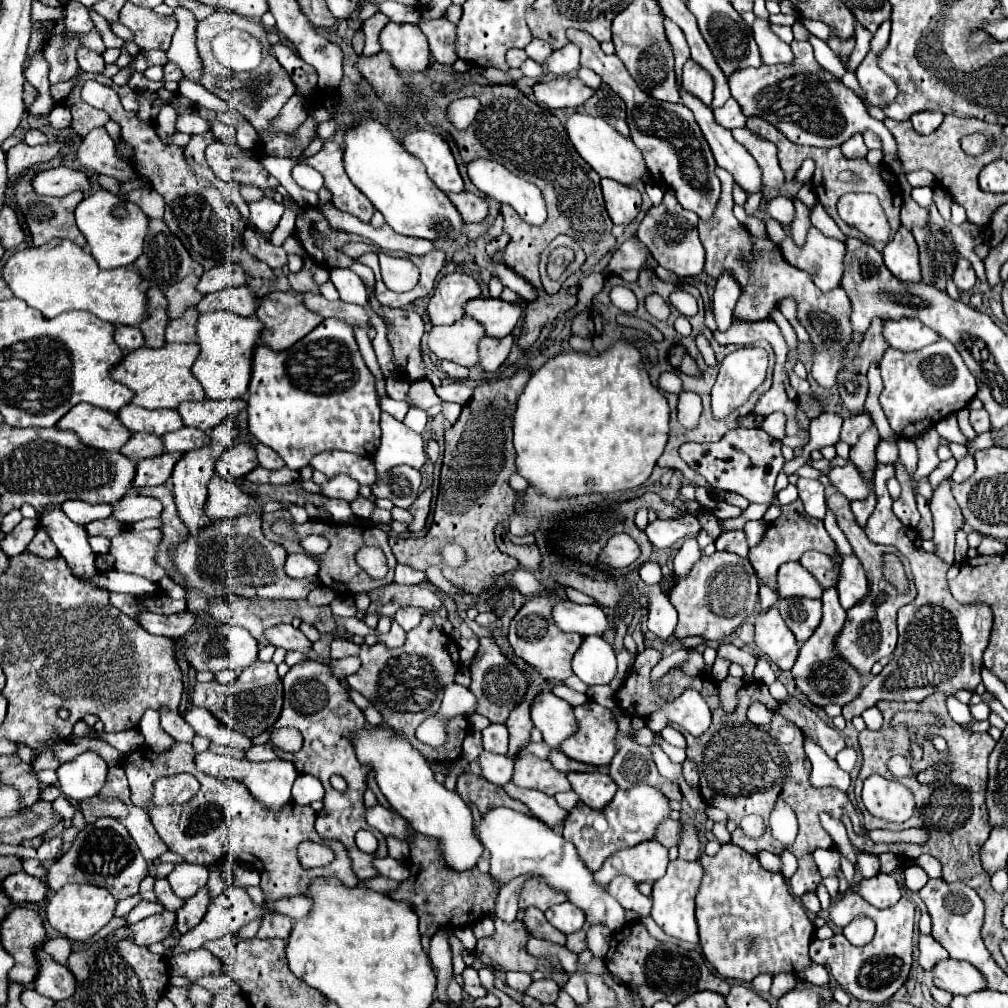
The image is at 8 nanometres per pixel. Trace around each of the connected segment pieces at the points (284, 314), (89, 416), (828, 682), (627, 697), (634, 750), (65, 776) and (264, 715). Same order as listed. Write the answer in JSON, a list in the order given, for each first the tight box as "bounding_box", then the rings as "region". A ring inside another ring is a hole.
[{"bounding_box":[256,291,322,351],"region":[[[276,291],[260,301],[256,317],[264,323],[262,341],[274,351],[284,351],[322,323],[322,315],[310,311],[300,293]]]},{"bounding_box":[58,403,132,451],"region":[[[86,403],[70,409],[70,413],[58,421],[58,427],[76,431],[82,443],[104,451],[118,451],[132,437],[116,413]]]},{"bounding_box":[792,587,864,707],"region":[[[830,587],[830,589],[824,591],[822,603],[824,603],[822,625],[800,647],[800,655],[796,659],[792,675],[794,675],[794,681],[796,681],[798,689],[810,699],[812,705],[816,705],[816,707],[826,707],[830,703],[846,705],[846,703],[850,703],[850,701],[854,701],[858,697],[860,689],[864,687],[864,677],[848,661],[844,661],[840,657],[838,649],[834,647],[834,641],[836,641],[838,633],[842,631],[842,627],[846,623],[846,611],[842,609],[842,605],[838,601],[836,587]]]},{"bounding_box":[616,649,662,717],"region":[[[644,649],[636,655],[628,679],[616,693],[616,701],[626,713],[648,717],[662,705],[662,697],[650,685],[650,671],[660,661],[660,657],[662,655],[656,649]]]},{"bounding_box":[608,735,682,801],"region":[[[618,735],[618,753],[610,763],[608,773],[620,789],[630,789],[634,785],[644,783],[644,785],[658,787],[668,799],[682,801],[680,787],[658,773],[650,749],[634,743],[628,737]]]},{"bounding_box":[56,751,108,801],"region":[[[88,751],[60,765],[56,773],[60,779],[62,793],[74,801],[82,801],[100,793],[106,783],[108,765],[96,753]]]},{"bounding_box":[194,661,282,737],"region":[[[256,661],[252,667],[244,669],[232,685],[222,685],[218,681],[212,683],[196,683],[194,687],[194,705],[206,707],[214,717],[218,717],[226,727],[232,731],[246,735],[246,737],[256,737],[258,733],[270,729],[276,719],[280,717],[282,711],[282,681],[276,673],[276,665]]]}]

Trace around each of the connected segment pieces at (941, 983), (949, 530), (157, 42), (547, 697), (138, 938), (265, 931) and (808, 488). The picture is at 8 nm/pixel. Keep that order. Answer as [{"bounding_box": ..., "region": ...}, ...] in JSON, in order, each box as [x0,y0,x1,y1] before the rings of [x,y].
[{"bounding_box":[932,959,986,995],"region":[[[956,959],[940,961],[932,971],[932,979],[936,987],[952,995],[970,995],[986,989],[986,977],[974,965]]]},{"bounding_box":[930,479,964,565],"region":[[[944,479],[930,499],[930,509],[934,515],[934,543],[938,547],[936,555],[942,557],[948,565],[954,563],[954,537],[962,529],[964,517],[950,491],[950,481]]]},{"bounding_box":[120,3,178,51],"region":[[[126,3],[122,7],[120,23],[126,25],[130,31],[134,31],[140,49],[162,49],[162,51],[168,51],[172,35],[178,27],[174,17],[156,15],[152,9],[144,9],[134,3]]]},{"bounding_box":[530,691,578,749],"region":[[[544,691],[538,695],[530,709],[530,715],[534,727],[542,731],[544,741],[554,749],[558,749],[562,741],[578,731],[572,705],[566,705],[566,701],[556,697],[552,691]]]},{"bounding_box":[130,911,176,945],"region":[[[162,911],[136,925],[130,925],[130,931],[136,945],[152,945],[162,943],[166,937],[170,937],[174,925],[176,925],[176,913]]]},{"bounding_box":[258,913,292,939],"region":[[[266,913],[266,917],[262,919],[258,937],[260,939],[272,939],[272,937],[280,937],[280,939],[288,939],[292,931],[292,919],[280,913]]]},{"bounding_box":[798,479,826,519],"region":[[[800,479],[798,481],[798,493],[804,503],[804,509],[810,517],[824,519],[826,513],[826,501],[824,501],[824,485],[816,479]]]}]

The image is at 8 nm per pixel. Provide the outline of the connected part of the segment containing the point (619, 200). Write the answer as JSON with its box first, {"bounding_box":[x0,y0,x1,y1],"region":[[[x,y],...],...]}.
{"bounding_box":[602,179,642,227],"region":[[[602,179],[602,193],[604,193],[606,209],[612,223],[628,227],[640,211],[640,203],[642,203],[640,191],[634,187],[616,183],[612,179]]]}

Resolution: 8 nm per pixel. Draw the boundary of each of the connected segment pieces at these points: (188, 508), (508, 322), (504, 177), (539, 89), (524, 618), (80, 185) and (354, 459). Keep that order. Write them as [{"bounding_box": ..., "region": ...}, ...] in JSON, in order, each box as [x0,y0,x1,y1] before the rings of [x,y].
[{"bounding_box":[172,421,238,533],"region":[[[222,421],[220,425],[216,425],[210,431],[210,443],[198,451],[188,451],[182,455],[182,461],[178,461],[178,465],[174,467],[174,477],[172,477],[172,491],[174,491],[174,501],[176,501],[176,509],[178,509],[178,517],[180,521],[188,527],[190,533],[198,533],[202,531],[202,527],[210,525],[210,517],[204,513],[204,505],[206,505],[206,495],[208,495],[208,481],[214,477],[214,465],[216,459],[234,443],[236,435],[238,435],[238,423],[236,421]]]},{"bounding_box":[466,299,522,337],"region":[[[474,299],[466,305],[466,315],[480,321],[490,337],[506,337],[522,315],[522,303],[506,303],[502,299]]]},{"bounding_box":[468,159,546,225],"region":[[[476,159],[476,161],[468,163],[468,177],[490,199],[494,199],[494,201],[498,201],[502,205],[514,207],[514,211],[526,223],[530,223],[530,225],[542,225],[546,221],[546,207],[544,207],[544,197],[542,197],[540,189],[534,183],[516,177],[504,165],[500,165],[496,161],[488,161],[488,159]]]},{"bounding_box":[534,77,596,109],"region":[[[556,77],[548,83],[534,85],[536,101],[548,109],[558,109],[558,107],[576,109],[594,93],[596,91],[578,77]]]},{"bounding_box":[510,595,584,681],"region":[[[536,595],[524,603],[524,607],[516,613],[510,623],[510,645],[518,657],[522,657],[530,667],[534,667],[546,679],[566,681],[572,675],[572,657],[582,645],[584,637],[578,633],[562,633],[556,629],[554,619],[550,617],[550,609],[558,603],[558,595]]]},{"bounding_box":[32,167,90,197],"region":[[[56,167],[48,171],[40,171],[32,179],[32,187],[38,195],[50,197],[66,197],[72,191],[90,191],[90,181],[82,171],[74,171],[68,167]]]},{"bounding_box":[310,451,376,485],"region":[[[326,451],[326,453],[318,453],[310,465],[324,473],[326,477],[334,477],[334,475],[350,475],[352,479],[356,479],[360,485],[372,485],[376,481],[376,471],[374,471],[374,461],[370,457],[360,457],[354,453],[346,453],[346,451]]]}]

